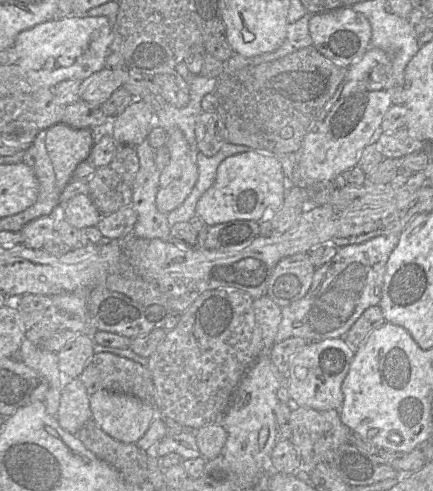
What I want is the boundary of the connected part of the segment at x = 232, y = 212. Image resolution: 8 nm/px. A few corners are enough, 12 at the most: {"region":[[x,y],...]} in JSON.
{"region":[[276,155],[220,163],[196,205],[208,226],[263,222],[288,183]]}

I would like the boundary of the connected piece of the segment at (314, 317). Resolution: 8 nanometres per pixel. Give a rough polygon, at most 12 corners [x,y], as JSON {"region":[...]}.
{"region":[[400,233],[338,248],[275,343],[345,338],[379,305]]}

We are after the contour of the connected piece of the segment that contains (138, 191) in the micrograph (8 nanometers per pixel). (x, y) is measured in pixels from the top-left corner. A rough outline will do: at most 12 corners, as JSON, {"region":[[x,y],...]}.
{"region":[[136,147],[139,171],[132,183],[137,212],[133,235],[171,239],[167,214],[156,206],[160,174],[155,150]]}

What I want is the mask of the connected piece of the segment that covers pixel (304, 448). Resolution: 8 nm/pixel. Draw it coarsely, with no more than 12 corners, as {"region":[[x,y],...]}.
{"region":[[297,407],[291,441],[305,472],[349,442],[338,410]]}

